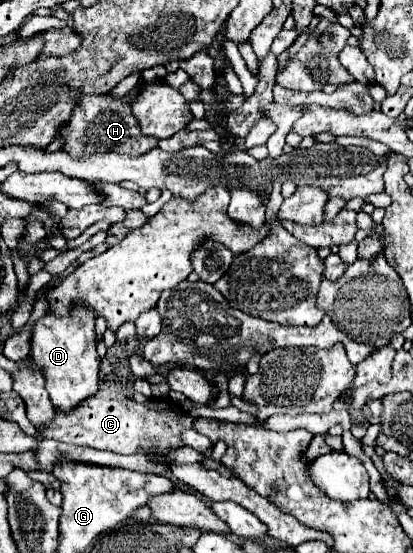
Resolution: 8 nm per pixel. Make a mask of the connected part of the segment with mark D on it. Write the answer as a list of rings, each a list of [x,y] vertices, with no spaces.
[[[74,308],[70,316],[44,314],[32,326],[30,358],[44,374],[46,390],[50,394],[52,404],[62,412],[76,408],[82,400],[98,392],[100,358],[96,354],[94,324],[96,316],[92,312],[86,312],[86,308]]]

